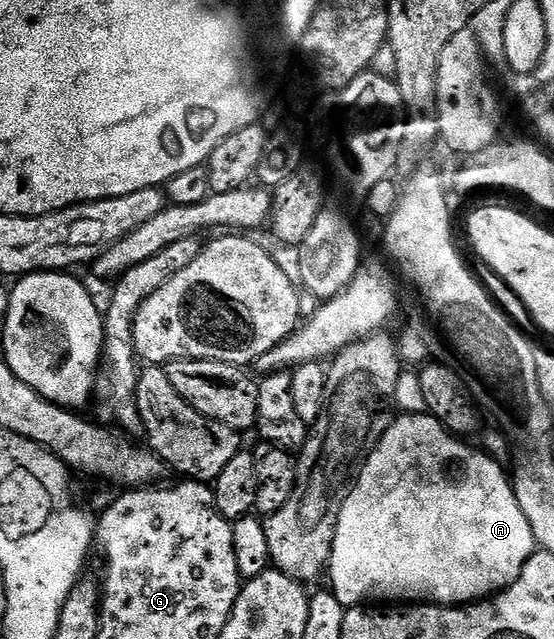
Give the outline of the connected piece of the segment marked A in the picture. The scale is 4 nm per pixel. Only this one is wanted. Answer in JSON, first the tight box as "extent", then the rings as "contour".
{"extent":[328,413,536,607],"contour":[[[407,413],[405,415],[398,415],[398,418],[387,427],[382,433],[382,438],[377,438],[376,444],[369,450],[368,456],[350,490],[349,495],[346,497],[344,507],[340,511],[340,519],[338,520],[338,526],[336,527],[336,535],[334,536],[334,546],[330,552],[330,564],[328,566],[328,578],[330,577],[329,588],[336,595],[338,602],[344,607],[362,607],[367,603],[433,603],[435,605],[469,605],[475,601],[481,601],[483,599],[489,599],[496,593],[502,592],[512,583],[516,583],[516,579],[520,579],[520,571],[524,567],[526,560],[532,556],[536,551],[536,542],[532,535],[532,527],[528,523],[528,519],[524,519],[524,511],[520,511],[520,503],[516,499],[514,494],[514,487],[511,478],[508,476],[507,470],[501,465],[497,465],[493,459],[490,458],[490,454],[483,451],[481,448],[466,445],[467,443],[463,438],[450,433],[440,424],[436,418],[431,417],[429,413]]]}

